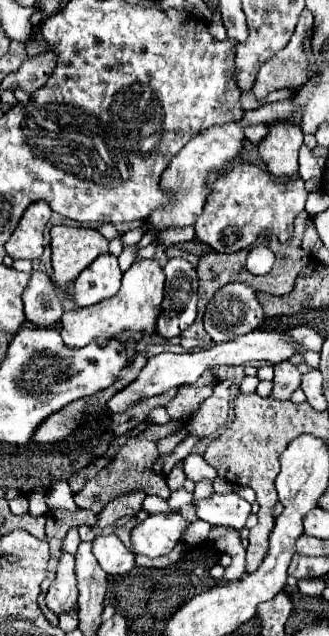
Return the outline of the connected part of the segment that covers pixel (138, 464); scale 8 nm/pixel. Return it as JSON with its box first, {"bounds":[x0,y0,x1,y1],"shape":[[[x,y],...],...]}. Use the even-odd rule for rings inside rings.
{"bounds":[75,421,185,511],"shape":[[[169,421],[165,425],[151,425],[149,429],[145,429],[143,433],[131,437],[127,441],[125,447],[121,447],[121,451],[117,453],[117,457],[97,473],[97,477],[93,477],[77,495],[75,495],[75,503],[83,509],[89,509],[89,511],[101,511],[111,499],[117,499],[119,495],[125,495],[125,493],[131,493],[131,491],[143,491],[145,495],[159,495],[163,499],[169,499],[169,487],[165,483],[165,477],[161,475],[161,481],[159,481],[159,475],[153,471],[153,465],[159,457],[157,453],[157,441],[161,437],[167,437],[171,433],[177,433],[185,423],[183,421]]]}

